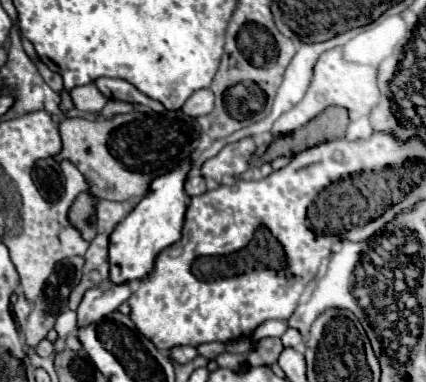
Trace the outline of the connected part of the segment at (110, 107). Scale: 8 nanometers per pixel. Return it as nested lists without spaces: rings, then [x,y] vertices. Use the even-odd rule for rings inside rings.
[[[108,100],[108,104],[104,106],[102,110],[102,116],[104,118],[112,118],[114,114],[126,114],[126,112],[132,112],[134,106],[128,104],[128,102],[118,102],[118,100]]]

